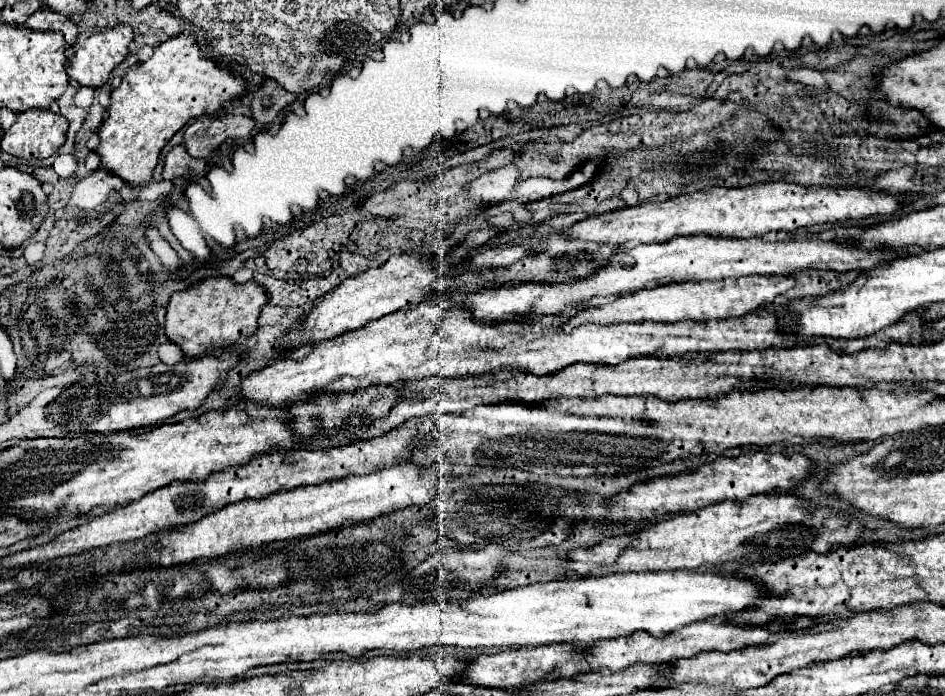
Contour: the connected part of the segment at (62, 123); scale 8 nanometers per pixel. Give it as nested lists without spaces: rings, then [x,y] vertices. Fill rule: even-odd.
[[[27,110],[17,114],[15,124],[5,132],[1,150],[25,160],[49,158],[63,144],[67,136],[67,118],[51,110]]]

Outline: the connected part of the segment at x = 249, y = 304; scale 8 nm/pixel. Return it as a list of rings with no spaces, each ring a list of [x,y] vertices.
[[[227,276],[207,278],[187,290],[171,294],[165,334],[185,352],[185,356],[197,358],[209,354],[213,348],[225,348],[251,336],[257,330],[257,318],[267,300],[265,290],[253,280],[237,284]]]

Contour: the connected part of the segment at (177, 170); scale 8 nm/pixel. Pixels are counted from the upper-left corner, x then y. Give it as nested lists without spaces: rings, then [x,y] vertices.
[[[175,146],[167,158],[165,158],[165,168],[163,168],[163,178],[173,180],[181,176],[195,176],[205,170],[205,160],[195,160],[187,154],[185,146]]]

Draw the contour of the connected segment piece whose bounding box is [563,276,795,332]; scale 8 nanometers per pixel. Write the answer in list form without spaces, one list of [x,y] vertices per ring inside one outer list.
[[[743,276],[743,278],[725,278],[717,282],[679,282],[657,286],[653,290],[637,290],[635,294],[621,296],[611,304],[577,312],[563,326],[565,332],[571,332],[573,326],[581,326],[587,322],[595,324],[621,324],[621,322],[681,322],[685,318],[691,320],[725,320],[733,316],[745,316],[769,302],[777,296],[785,294],[795,286],[793,276]]]

